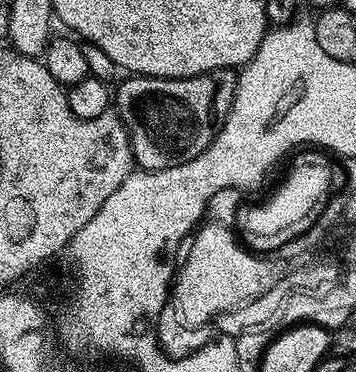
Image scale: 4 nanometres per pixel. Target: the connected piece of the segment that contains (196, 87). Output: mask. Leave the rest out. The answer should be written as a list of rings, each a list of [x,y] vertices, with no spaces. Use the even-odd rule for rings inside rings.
[[[231,68],[178,80],[136,74],[125,79],[129,80],[122,79],[115,88],[115,111],[129,132],[136,167],[147,172],[179,166],[203,154],[219,134],[237,89],[237,72]]]

